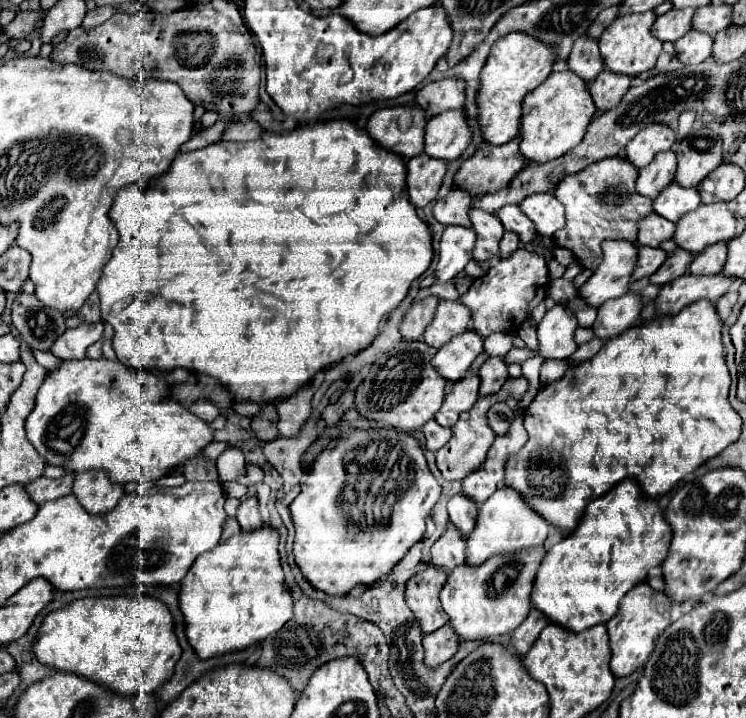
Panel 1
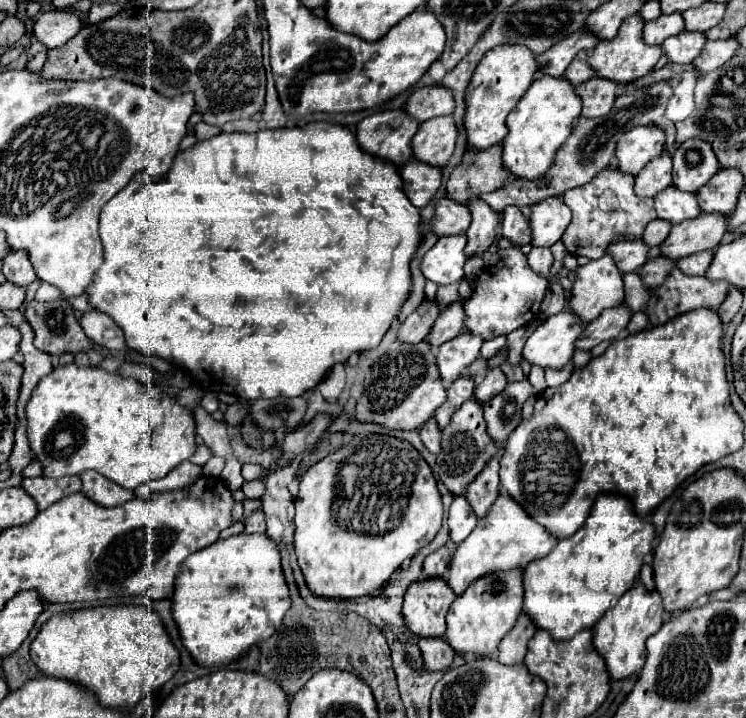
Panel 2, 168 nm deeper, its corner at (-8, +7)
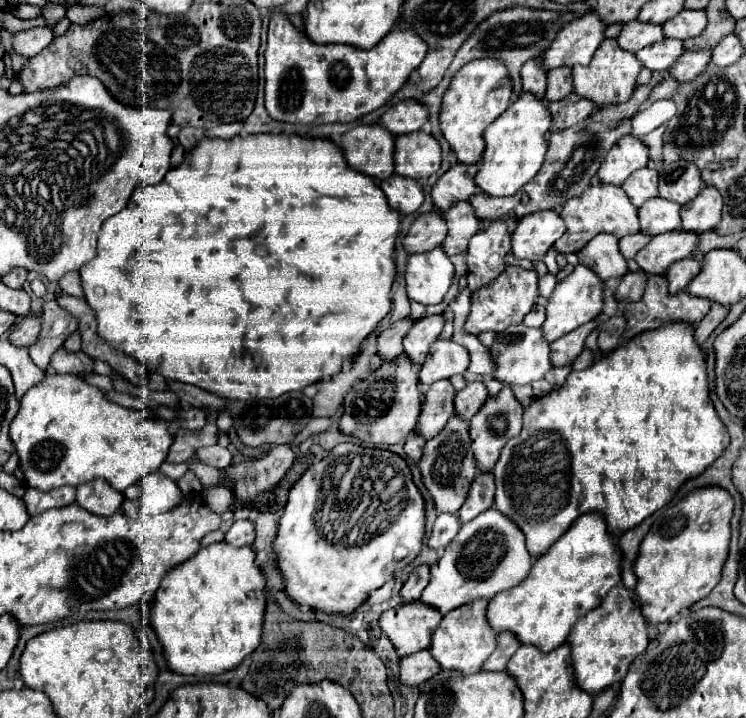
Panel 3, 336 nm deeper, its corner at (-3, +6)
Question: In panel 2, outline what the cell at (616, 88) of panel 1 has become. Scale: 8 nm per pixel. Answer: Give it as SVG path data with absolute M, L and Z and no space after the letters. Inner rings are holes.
M595 76L595 78L575 86L575 92L583 102L581 116L599 118L599 116L605 116L613 108L615 94L617 94L617 84L615 82L605 82L605 80Z

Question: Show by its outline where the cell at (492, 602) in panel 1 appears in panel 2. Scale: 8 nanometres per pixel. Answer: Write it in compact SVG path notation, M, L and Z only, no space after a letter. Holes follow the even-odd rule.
M493 574L493 578L481 578L481 582L473 582L473 586L469 586L469 590L465 590L465 594L461 594L461 598L455 598L453 606L449 608L449 612L447 612L447 632L445 632L443 638L449 642L449 646L457 654L463 654L463 656L465 654L475 654L475 656L483 658L483 656L495 654L499 642L513 628L513 622L521 614L521 594L523 594L521 574Z

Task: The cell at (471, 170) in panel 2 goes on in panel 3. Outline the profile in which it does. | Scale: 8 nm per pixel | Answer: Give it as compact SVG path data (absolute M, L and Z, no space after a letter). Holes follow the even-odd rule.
M458 163L450 167L432 187L432 199L436 209L448 211L448 207L456 205L458 201L468 201L474 193L480 193L480 187L472 183L476 171L478 171L476 163L474 165Z

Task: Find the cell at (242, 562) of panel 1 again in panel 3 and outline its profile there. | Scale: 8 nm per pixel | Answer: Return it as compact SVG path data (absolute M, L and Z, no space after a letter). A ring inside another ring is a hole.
M226 541L202 547L192 559L180 563L164 575L160 589L156 591L154 607L150 611L150 623L164 645L164 655L174 673L182 675L216 675L238 667L248 657L256 643L260 643L260 627L264 627L266 611L266 577L256 565L256 553L252 547L232 547Z

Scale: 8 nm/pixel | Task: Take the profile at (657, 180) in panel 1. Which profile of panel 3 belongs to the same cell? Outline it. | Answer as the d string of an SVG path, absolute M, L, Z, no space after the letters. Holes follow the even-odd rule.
M644 167L644 169L638 169L636 173L632 173L622 189L626 191L626 195L630 197L630 201L640 207L644 201L652 199L658 195L658 171L650 169L650 167Z

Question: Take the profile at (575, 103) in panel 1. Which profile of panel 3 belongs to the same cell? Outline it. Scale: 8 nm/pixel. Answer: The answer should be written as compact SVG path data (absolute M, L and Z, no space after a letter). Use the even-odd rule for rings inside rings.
M522 93L492 125L486 127L486 151L484 163L476 175L476 185L492 197L514 195L522 185L526 185L542 167L544 155L548 151L546 133L552 127L552 115L548 111L548 99L540 99L532 93Z

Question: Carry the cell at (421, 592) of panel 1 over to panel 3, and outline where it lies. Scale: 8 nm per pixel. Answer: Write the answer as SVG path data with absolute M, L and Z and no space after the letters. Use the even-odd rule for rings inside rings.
M418 599L416 603L402 603L382 613L380 627L404 657L430 647L432 631L440 625L440 619L442 615L438 611L424 607Z

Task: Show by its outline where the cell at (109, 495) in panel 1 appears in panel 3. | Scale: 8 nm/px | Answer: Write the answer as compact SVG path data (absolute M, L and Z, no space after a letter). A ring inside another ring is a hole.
M92 479L76 489L76 503L96 515L112 515L124 501L124 495L120 491L112 491L104 479Z

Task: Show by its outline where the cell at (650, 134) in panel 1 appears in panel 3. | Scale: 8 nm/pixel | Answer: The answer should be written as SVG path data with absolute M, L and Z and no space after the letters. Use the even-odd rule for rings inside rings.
M624 135L604 157L598 169L598 179L602 183L622 185L634 171L648 165L650 149L636 137Z

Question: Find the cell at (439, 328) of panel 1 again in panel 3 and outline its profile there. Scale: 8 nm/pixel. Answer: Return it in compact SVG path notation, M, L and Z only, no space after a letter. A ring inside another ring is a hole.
M428 315L418 319L410 329L410 333L404 337L404 353L416 365L422 365L428 355L430 343L438 339L438 335L442 333L442 327L444 327L442 315Z

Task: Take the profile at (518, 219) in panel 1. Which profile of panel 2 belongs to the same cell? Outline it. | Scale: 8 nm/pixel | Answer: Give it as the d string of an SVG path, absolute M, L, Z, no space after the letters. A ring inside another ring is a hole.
M509 206L503 210L503 236L511 242L519 242L519 244L529 244L531 242L531 234L529 234L529 222L527 218L521 214L521 210L517 206Z

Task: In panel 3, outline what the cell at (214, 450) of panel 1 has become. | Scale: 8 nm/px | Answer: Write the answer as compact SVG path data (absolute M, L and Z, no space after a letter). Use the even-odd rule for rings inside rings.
M190 461L190 471L194 471L194 475L200 479L202 487L218 485L218 479L222 479L222 477L220 477L220 469L214 469L214 467L204 465L204 463Z

